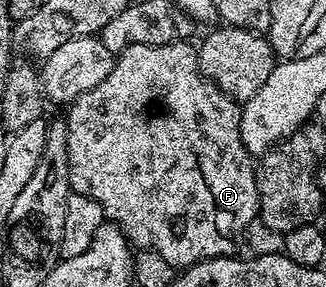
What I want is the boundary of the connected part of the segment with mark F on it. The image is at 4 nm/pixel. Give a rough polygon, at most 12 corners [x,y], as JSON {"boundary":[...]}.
{"boundary":[[191,42],[67,108],[68,180],[172,267],[260,213],[241,104]]}

